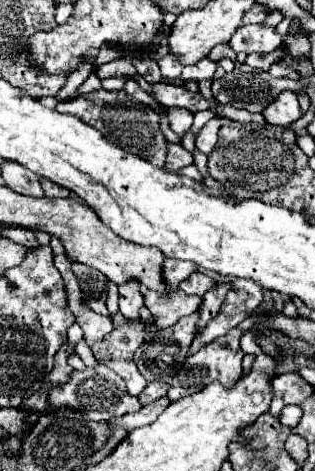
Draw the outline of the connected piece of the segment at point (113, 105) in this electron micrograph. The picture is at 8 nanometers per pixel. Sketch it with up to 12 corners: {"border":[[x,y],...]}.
{"border":[[104,88],[56,104],[154,166],[166,162],[160,118]]}

